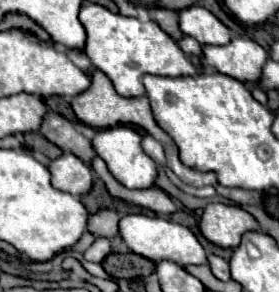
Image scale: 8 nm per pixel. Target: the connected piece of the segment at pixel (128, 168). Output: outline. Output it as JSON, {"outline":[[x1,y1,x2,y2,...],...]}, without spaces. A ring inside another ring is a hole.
{"outline":[[111,127,111,129,99,129,91,141,95,153,107,163,111,175,129,189,149,189,155,183,157,177,157,165,155,161,143,153,141,149,141,135,133,131,131,127]]}

